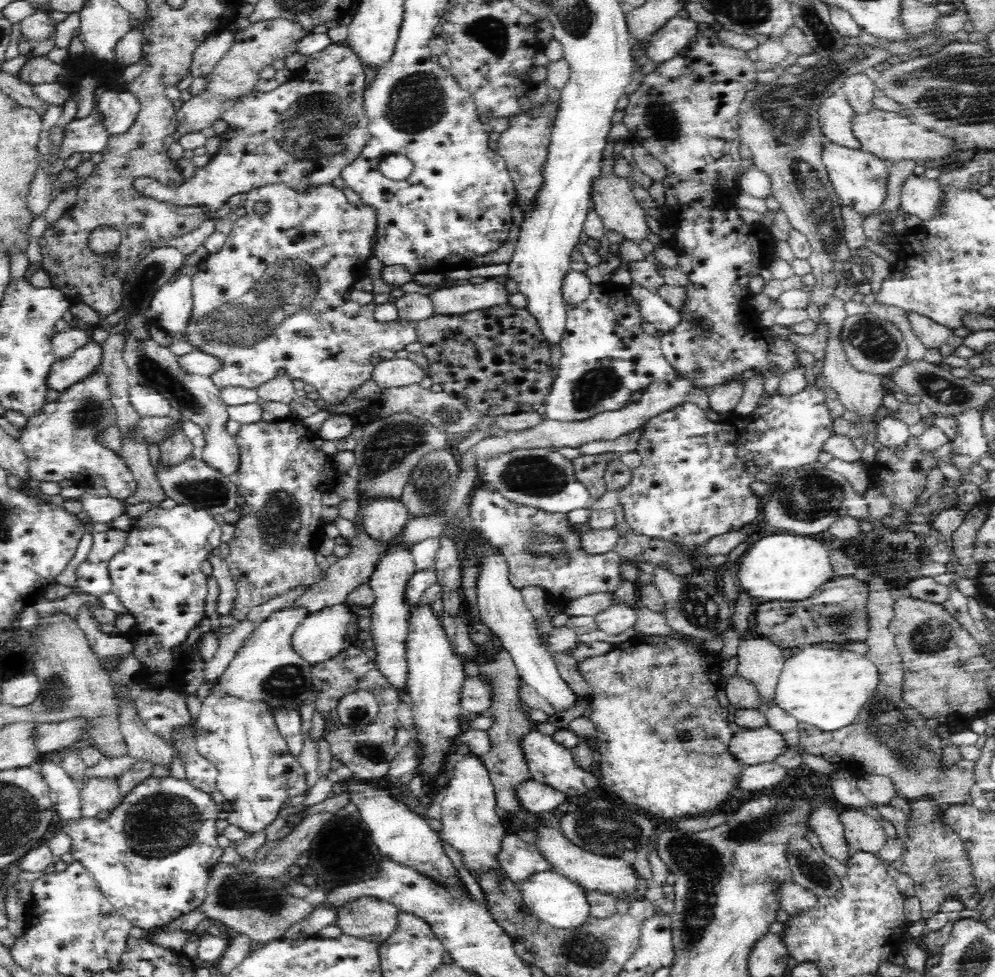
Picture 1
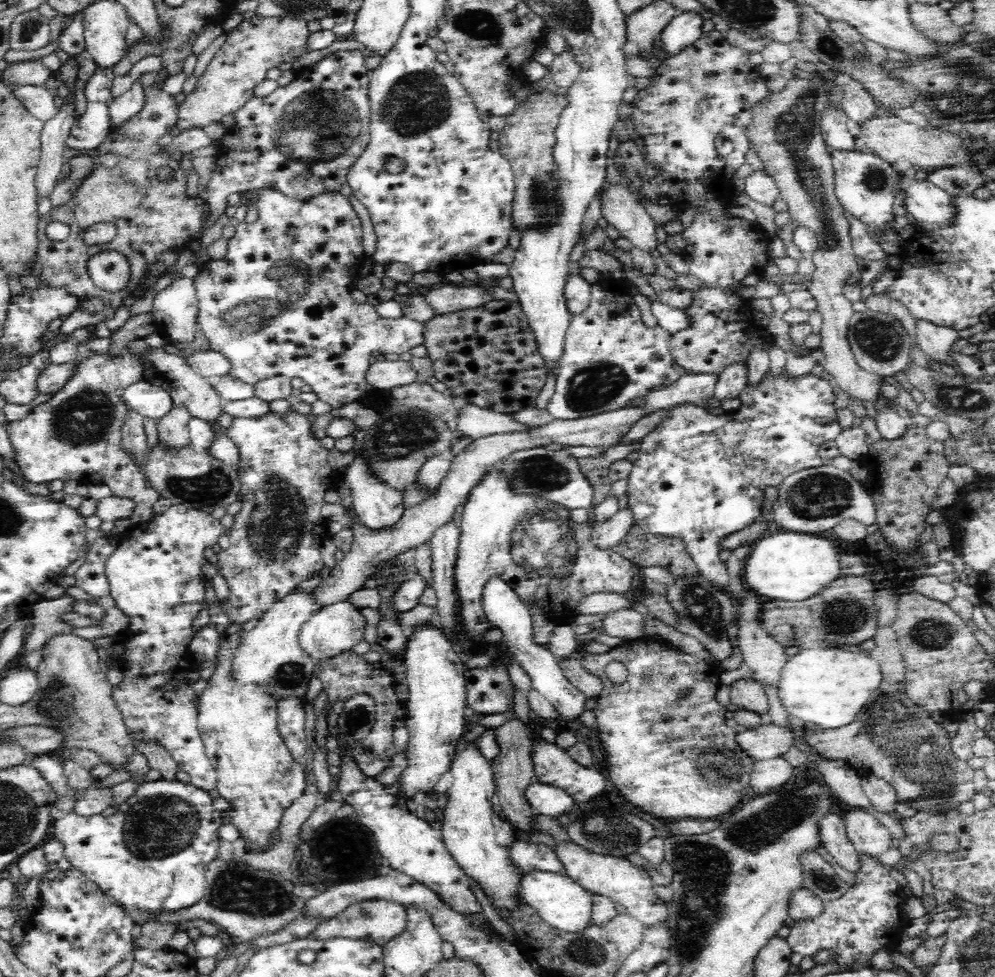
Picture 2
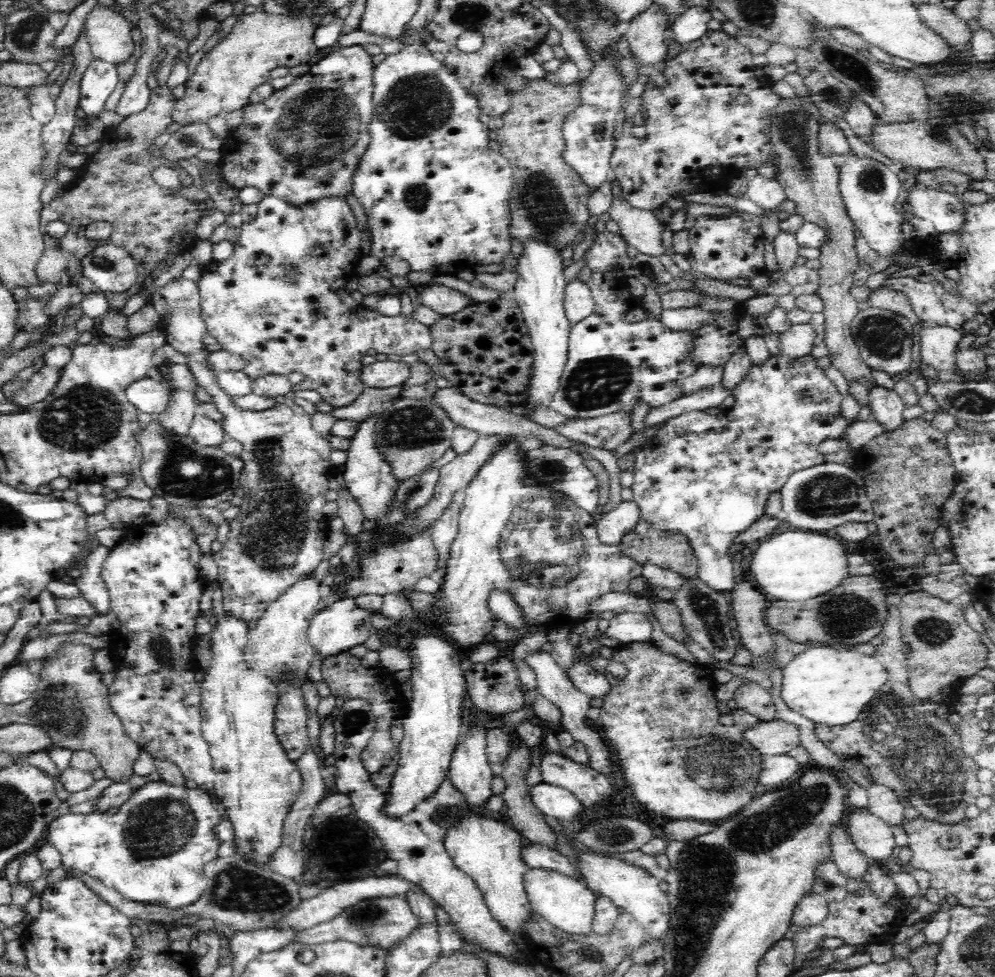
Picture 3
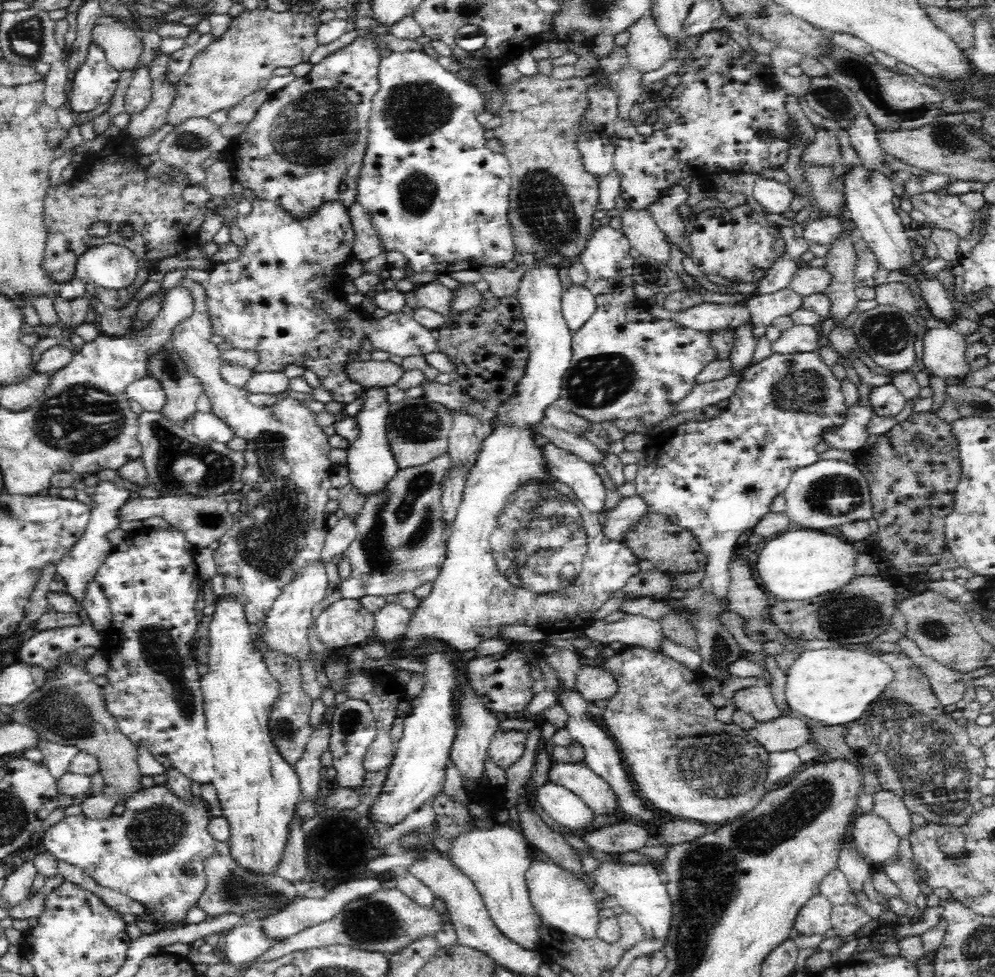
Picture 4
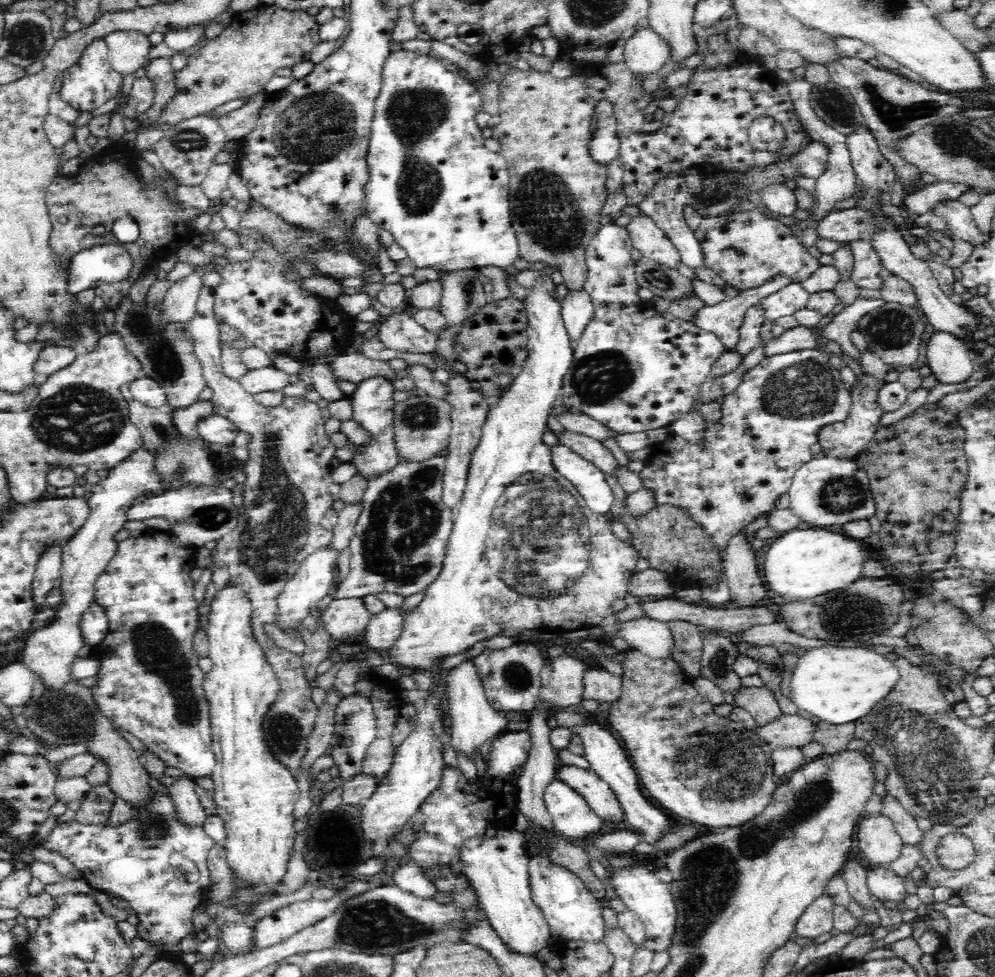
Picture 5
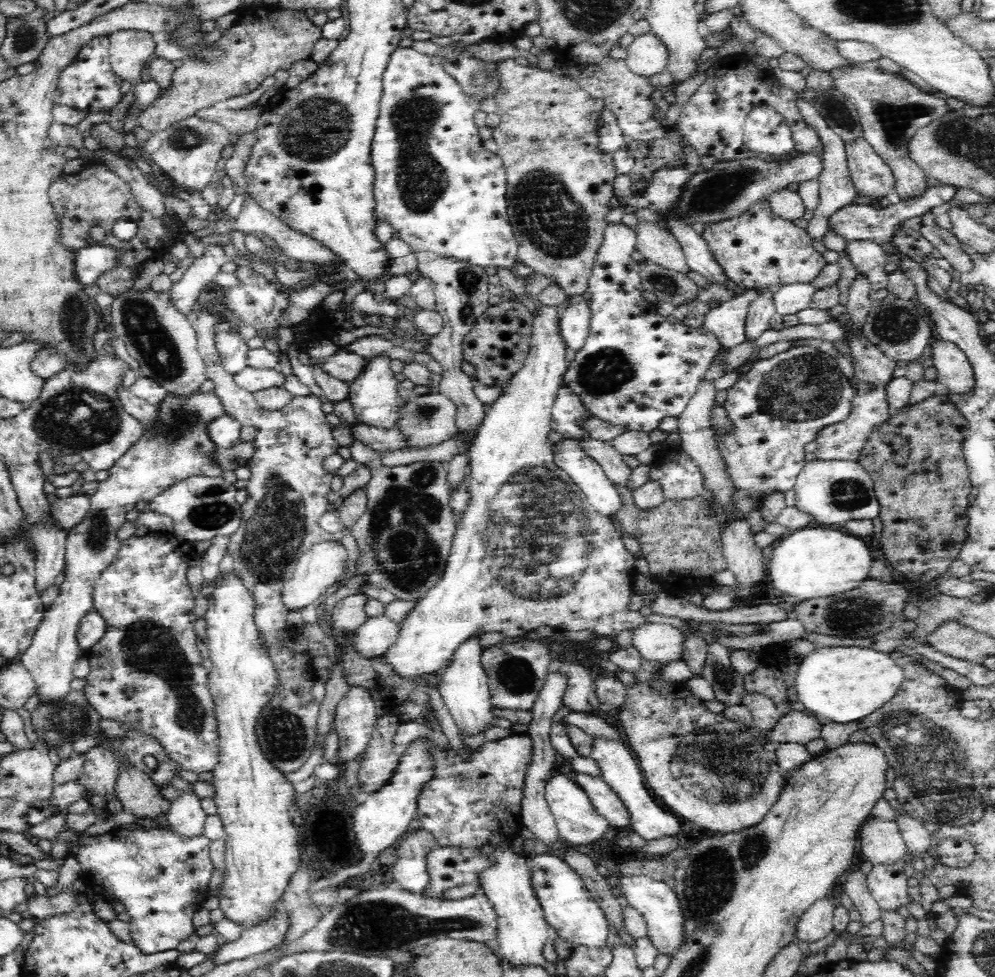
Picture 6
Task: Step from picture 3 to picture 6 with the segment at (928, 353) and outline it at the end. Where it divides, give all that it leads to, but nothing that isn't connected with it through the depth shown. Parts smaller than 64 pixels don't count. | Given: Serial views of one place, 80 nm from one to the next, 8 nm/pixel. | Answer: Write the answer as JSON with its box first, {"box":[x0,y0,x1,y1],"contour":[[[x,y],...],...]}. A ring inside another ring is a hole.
{"box":[932,338,975,394],"contour":[[[937,338],[932,345],[933,366],[938,372],[936,382],[942,391],[966,394],[975,385],[970,361],[953,342]]]}

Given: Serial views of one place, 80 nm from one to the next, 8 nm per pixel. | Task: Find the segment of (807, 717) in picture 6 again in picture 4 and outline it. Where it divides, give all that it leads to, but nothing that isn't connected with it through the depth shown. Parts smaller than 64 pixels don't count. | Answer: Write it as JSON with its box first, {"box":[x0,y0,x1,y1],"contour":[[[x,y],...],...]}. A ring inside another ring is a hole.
{"box":[748,715,810,753],"contour":[[[792,715],[775,718],[770,722],[757,722],[748,730],[762,748],[769,753],[786,752],[808,743],[810,729],[804,719]]]}

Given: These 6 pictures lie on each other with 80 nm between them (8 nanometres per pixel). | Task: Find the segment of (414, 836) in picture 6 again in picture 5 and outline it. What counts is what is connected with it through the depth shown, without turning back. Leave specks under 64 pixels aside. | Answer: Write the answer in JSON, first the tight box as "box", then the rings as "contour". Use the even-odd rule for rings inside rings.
{"box":[393,862,437,900],"contour":[[[414,862],[401,864],[393,873],[393,881],[404,892],[414,894],[421,900],[433,899],[437,892],[430,880],[423,876],[421,867]]]}

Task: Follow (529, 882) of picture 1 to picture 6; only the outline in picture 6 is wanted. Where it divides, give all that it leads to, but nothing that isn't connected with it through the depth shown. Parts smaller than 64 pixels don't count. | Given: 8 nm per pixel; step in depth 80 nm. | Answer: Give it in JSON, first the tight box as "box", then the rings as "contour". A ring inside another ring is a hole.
{"box":[529,851,609,946],"contour":[[[547,851],[529,860],[531,883],[535,897],[554,936],[565,938],[580,946],[606,946],[609,922],[601,906],[586,888],[582,877],[559,854]]]}

